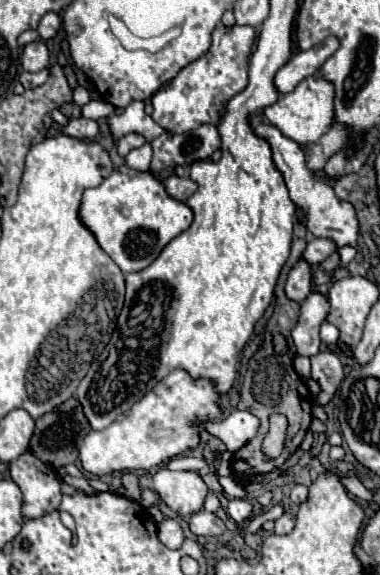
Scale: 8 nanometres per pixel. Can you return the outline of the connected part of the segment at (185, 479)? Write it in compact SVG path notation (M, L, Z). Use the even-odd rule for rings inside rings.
M158 469L152 477L152 487L158 497L182 517L190 517L200 511L208 495L208 487L196 471Z

